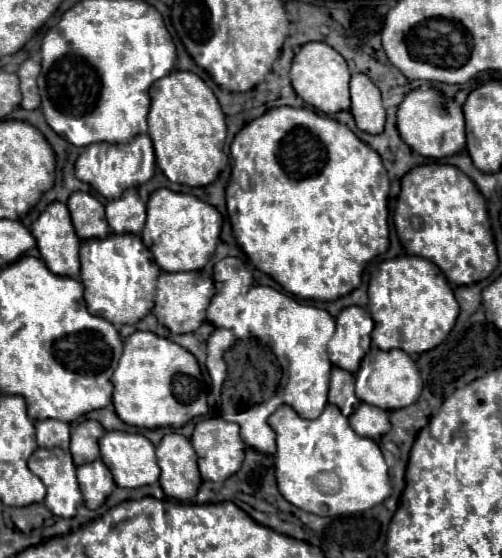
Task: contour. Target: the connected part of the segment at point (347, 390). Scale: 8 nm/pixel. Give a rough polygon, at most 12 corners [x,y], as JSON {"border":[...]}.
{"border":[[333,368],[329,402],[355,412],[355,376]]}

